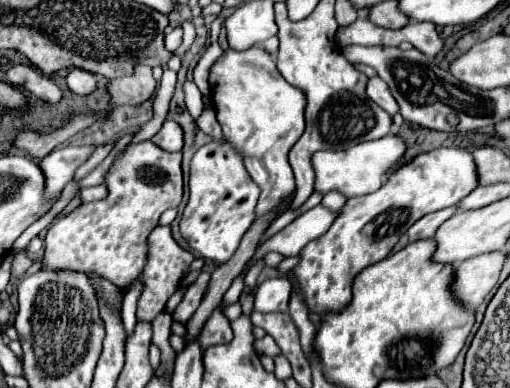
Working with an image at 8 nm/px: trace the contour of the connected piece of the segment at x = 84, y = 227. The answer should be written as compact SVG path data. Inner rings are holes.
M152 141L130 143L124 153L114 159L110 171L104 179L108 187L108 197L96 203L82 203L70 213L56 217L44 237L44 257L42 269L74 269L74 271L96 271L100 277L112 281L120 289L134 281L146 263L146 237L156 227L162 211L178 207L182 199L182 153L168 153L156 147Z

